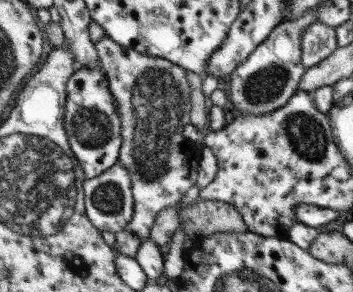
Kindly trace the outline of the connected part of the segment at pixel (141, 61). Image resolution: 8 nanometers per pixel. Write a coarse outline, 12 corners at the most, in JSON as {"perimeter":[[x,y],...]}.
{"perimeter":[[95,43],[124,125],[135,257],[198,180],[186,68]]}

